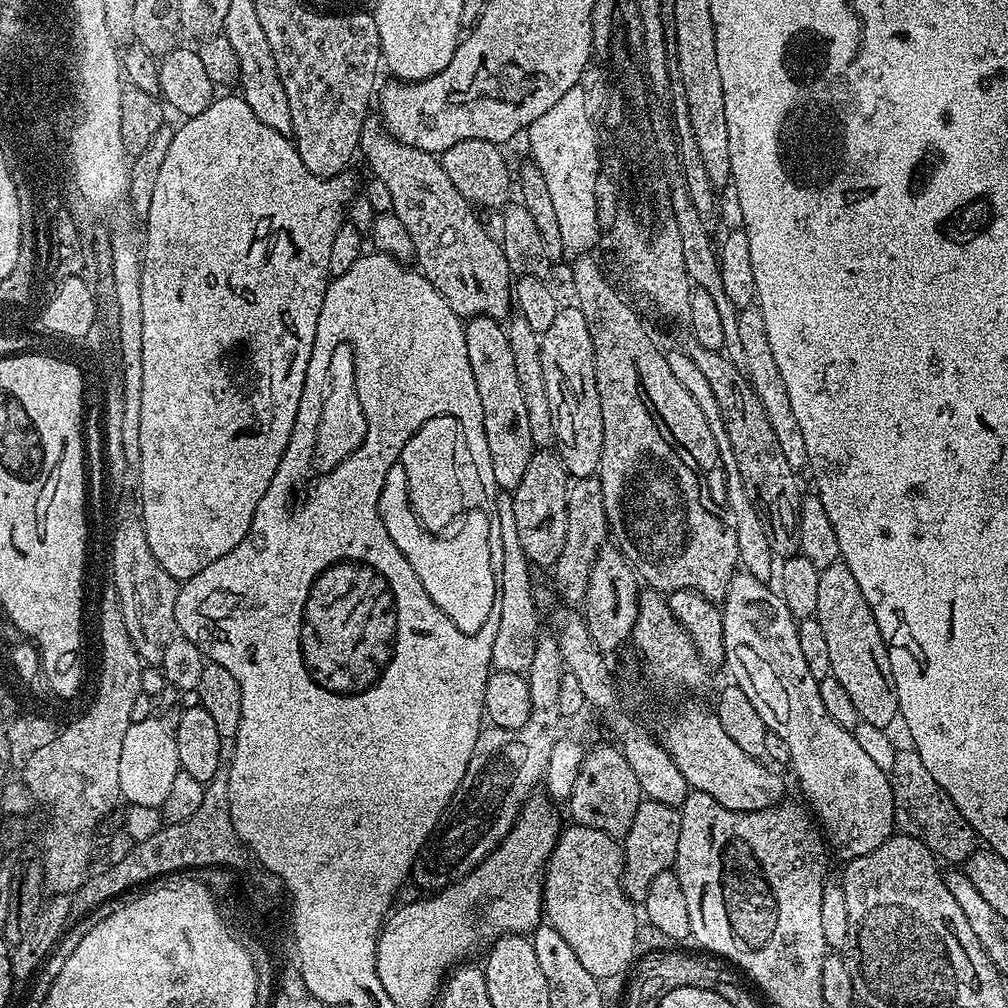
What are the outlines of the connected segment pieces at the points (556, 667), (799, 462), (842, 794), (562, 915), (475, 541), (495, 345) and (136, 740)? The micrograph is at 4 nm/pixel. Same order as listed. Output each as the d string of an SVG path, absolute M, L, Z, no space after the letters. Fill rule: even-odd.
M544 634L537 639L536 649L534 650L534 658L530 662L530 666L527 670L528 685L530 686L530 718L526 718L526 724L524 726L518 726L518 730L506 730L505 728L493 728L491 726L481 727L478 734L478 742L474 742L474 754L470 754L470 766L466 766L466 774L462 778L462 782L458 786L458 790L454 790L454 794L450 798L450 802L446 806L446 810L442 814L442 818L436 823L436 829L430 834L430 838L424 843L424 849L416 855L415 860L412 862L412 870L410 873L410 880L417 889L425 888L425 893L431 894L433 892L441 892L446 886L450 886L454 880L462 880L466 874L470 874L485 860L489 854L491 854L497 846L506 838L506 834L510 834L510 830L514 826L514 822L519 818L520 811L523 810L524 804L528 800L529 796L533 795L537 791L538 785L544 777L544 771L546 766L550 762L550 750L554 750L554 746L558 742L558 736L556 731L560 728L562 723L562 717L558 710L558 682L564 677L565 667L563 659L559 654L559 646L556 641L555 635Z
M756 306L739 309L737 320L739 339L745 350L742 365L744 373L762 402L762 410L766 410L766 418L770 418L770 426L774 426L774 435L778 437L778 446L782 446L782 455L785 456L786 462L790 462L792 468L803 469L808 463L806 441L802 439L802 430L794 419L790 394L786 394L786 382L782 382L782 374L774 363L774 353L770 351L770 342L766 338L766 322L762 322L762 314Z
M738 570L732 576L727 586L727 594L722 601L722 630L724 631L724 664L731 679L742 690L742 694L746 694L746 698L750 698L754 710L758 710L758 714L762 718L762 722L770 732L779 734L786 742L786 747L790 750L790 771L796 775L796 780L800 783L800 792L805 796L807 807L814 813L815 819L818 821L819 827L826 833L827 839L830 841L830 848L833 853L836 852L841 856L841 861L847 862L858 858L862 854L870 854L870 850L878 850L878 846L882 846L882 842L886 842L889 836L894 832L894 794L892 793L892 781L889 773L882 771L871 758L864 753L862 746L858 746L855 735L849 729L838 726L838 722L834 722L834 718L830 718L830 714L826 714L826 705L822 703L822 694L820 693L820 682L814 678L814 674L810 674L810 666L806 666L806 657L802 655L802 649L798 643L798 630L796 617L790 614L790 610L786 606L786 602L781 598L779 591L772 589L765 581L756 579L749 572Z
M572 824L556 839L542 877L546 922L562 934L585 970L601 982L612 980L625 971L624 976L637 959L634 934L638 908L624 892L620 881L623 872L624 853L617 837Z
M397 462L394 466L390 466L390 470L386 474L386 482L382 486L382 494L378 494L378 514L382 518L382 526L386 526L386 534L390 534L390 539L394 541L394 546L398 546L398 550L402 550L402 554L406 558L406 562L410 562L414 566L414 574L418 574L418 582L422 582L422 586L426 590L428 597L434 602L434 606L438 606L438 610L442 610L444 614L463 633L474 634L482 628L486 619L490 616L490 611L497 607L498 604L498 568L494 563L494 556L492 560L492 548L494 552L494 520L491 515L488 516L484 512L476 512L477 510L465 511L462 519L455 525L454 531L451 534L437 534L428 532L421 524L420 519L412 512L412 506L408 503L408 483L406 482L406 470L402 470L402 466Z
M474 316L465 323L464 333L470 370L474 370L474 382L478 382L478 398L482 398L486 442L490 446L490 463L494 469L490 480L500 490L511 490L522 482L522 474L526 474L526 466L530 466L534 445L530 438L530 418L526 414L522 389L518 387L508 329L494 318Z
M156 718L135 719L127 728L122 740L121 761L118 762L119 790L121 797L128 803L138 806L154 806L160 808L166 800L167 793L171 789L171 783L180 769L178 762L178 750L175 733Z

